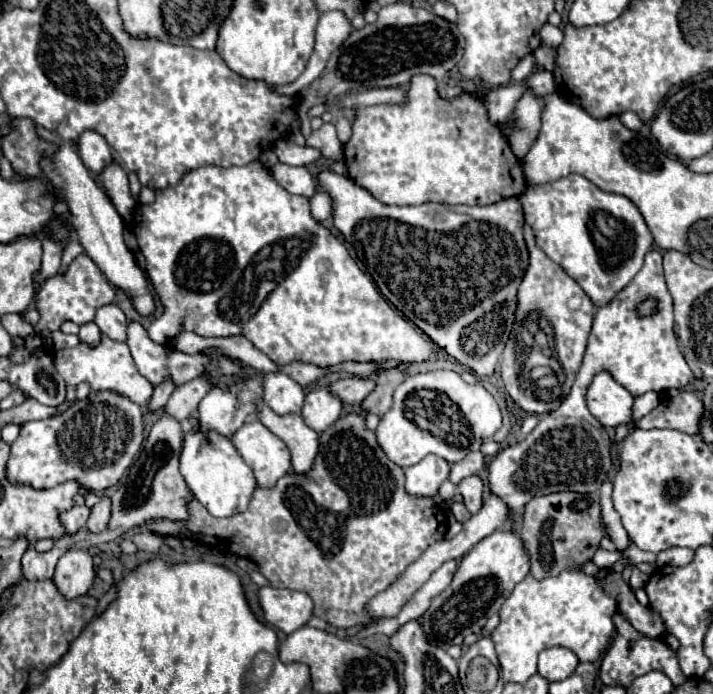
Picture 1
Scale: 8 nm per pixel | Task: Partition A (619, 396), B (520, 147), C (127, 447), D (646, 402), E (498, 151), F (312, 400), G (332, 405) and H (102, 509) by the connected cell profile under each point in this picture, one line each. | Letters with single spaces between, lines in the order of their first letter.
A
B
C
D
E
F G
H

